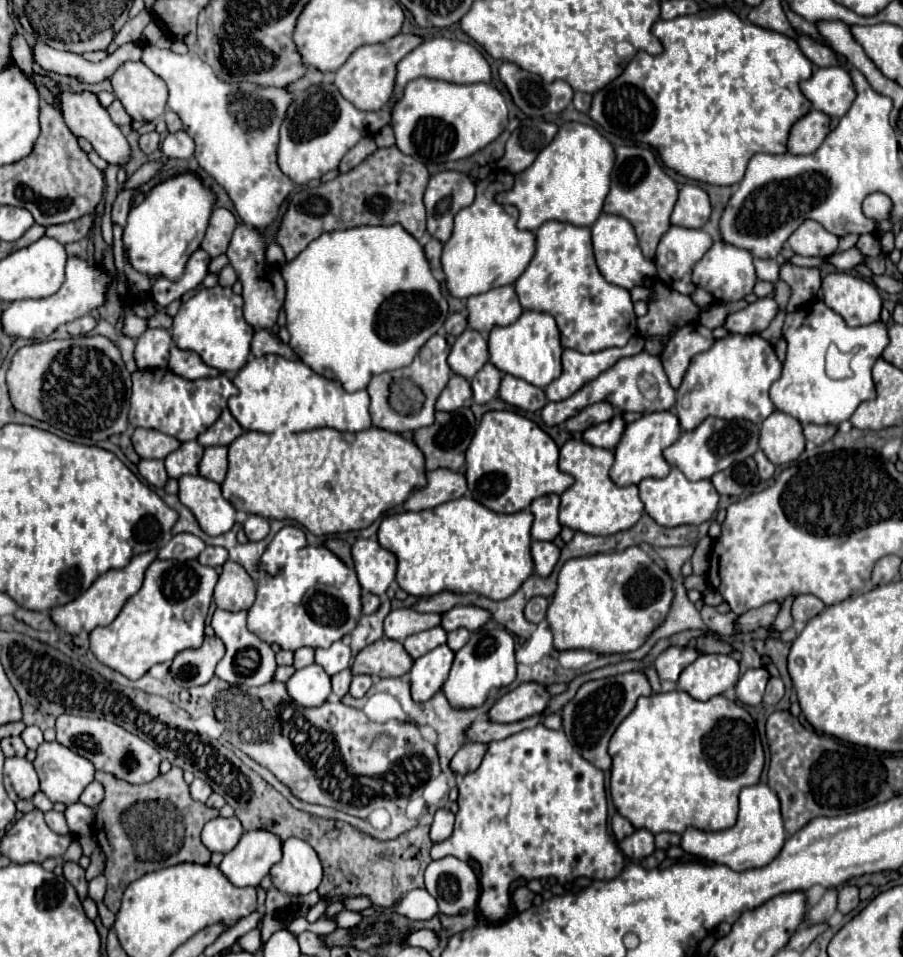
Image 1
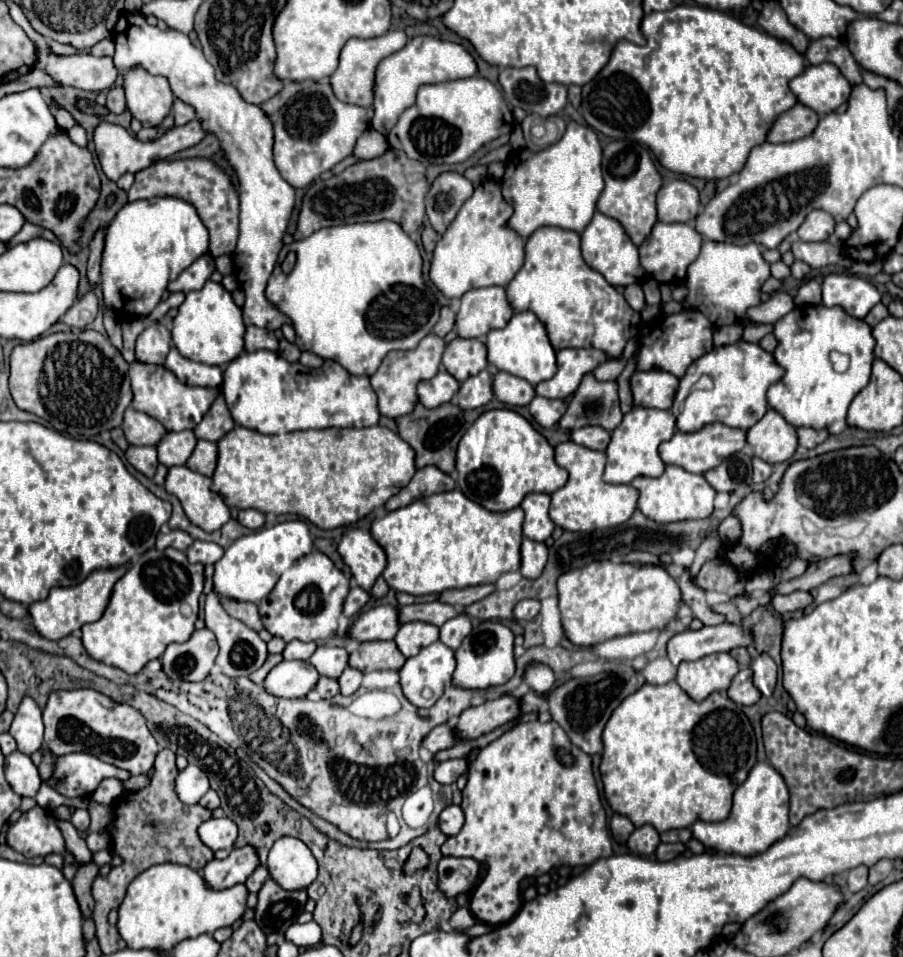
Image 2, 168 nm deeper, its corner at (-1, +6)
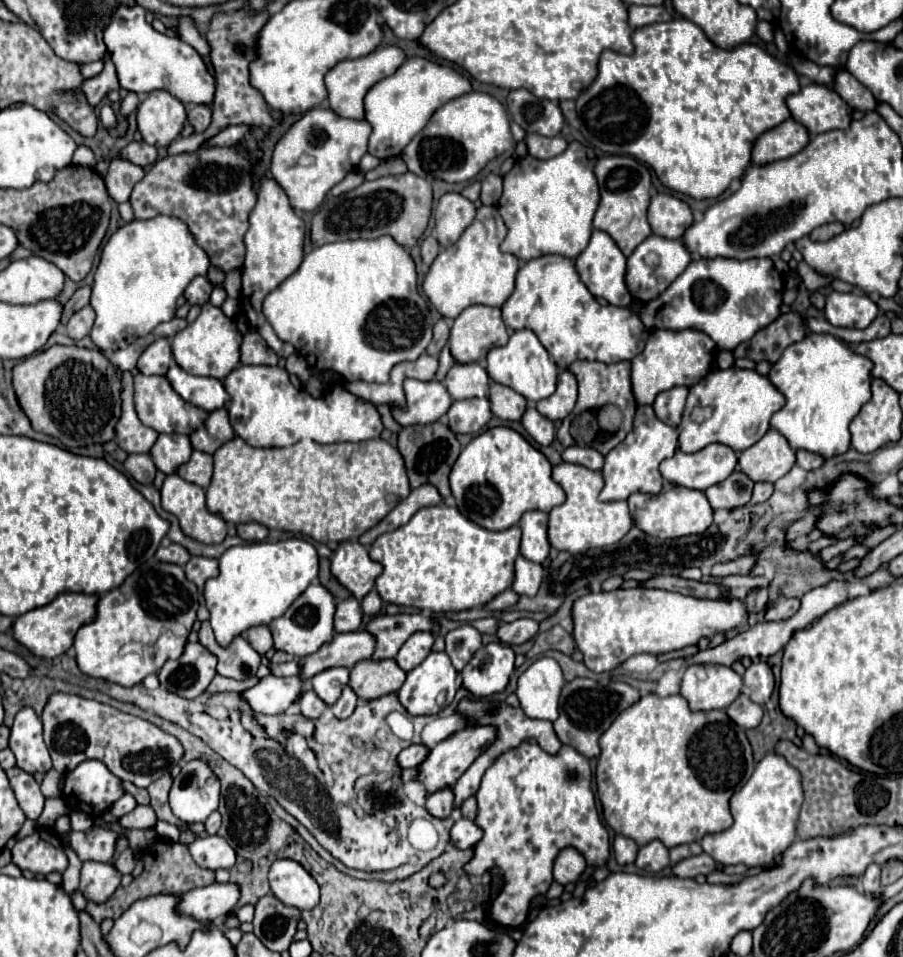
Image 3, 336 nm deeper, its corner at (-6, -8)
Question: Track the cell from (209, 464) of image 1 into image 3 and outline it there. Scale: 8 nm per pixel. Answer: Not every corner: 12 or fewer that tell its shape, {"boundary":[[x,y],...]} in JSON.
{"boundary":[[193,452],[177,474],[207,488],[213,476],[213,456]]}

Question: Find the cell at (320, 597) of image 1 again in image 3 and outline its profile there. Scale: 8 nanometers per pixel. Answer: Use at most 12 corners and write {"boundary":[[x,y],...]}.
{"boundary":[[311,582],[269,624],[275,648],[315,654],[335,636],[335,596]]}

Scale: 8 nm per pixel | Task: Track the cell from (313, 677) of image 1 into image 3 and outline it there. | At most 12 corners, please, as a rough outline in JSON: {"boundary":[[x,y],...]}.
{"boundary":[[267,676],[243,692],[259,714],[283,714],[303,694],[301,676]]}

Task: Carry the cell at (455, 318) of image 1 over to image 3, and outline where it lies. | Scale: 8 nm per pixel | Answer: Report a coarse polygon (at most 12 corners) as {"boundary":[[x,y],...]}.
{"boundary":[[441,320],[433,328],[427,354],[437,356],[449,342],[449,326]]}

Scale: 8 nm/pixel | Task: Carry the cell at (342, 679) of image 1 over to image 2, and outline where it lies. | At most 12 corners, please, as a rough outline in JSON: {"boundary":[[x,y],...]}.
{"boundary":[[322,678],[314,690],[320,698],[330,700],[338,694],[338,682]]}

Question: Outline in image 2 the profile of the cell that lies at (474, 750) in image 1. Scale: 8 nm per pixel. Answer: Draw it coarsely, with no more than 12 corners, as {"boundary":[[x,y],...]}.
{"boundary":[[464,758],[440,762],[434,780],[454,784],[468,770]]}

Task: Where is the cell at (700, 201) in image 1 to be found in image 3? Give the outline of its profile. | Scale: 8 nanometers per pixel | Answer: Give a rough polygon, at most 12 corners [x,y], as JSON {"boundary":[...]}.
{"boundary":[[671,194],[651,198],[653,234],[681,238],[693,212]]}

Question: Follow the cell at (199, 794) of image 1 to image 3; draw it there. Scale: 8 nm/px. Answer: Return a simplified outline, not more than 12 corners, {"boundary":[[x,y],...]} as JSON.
{"boundary":[[203,760],[181,766],[169,804],[205,822],[219,804],[219,780]]}

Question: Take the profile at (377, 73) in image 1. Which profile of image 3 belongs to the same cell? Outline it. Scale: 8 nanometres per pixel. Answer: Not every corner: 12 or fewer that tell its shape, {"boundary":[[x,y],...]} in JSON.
{"boundary":[[397,46],[339,62],[325,76],[331,110],[363,120],[369,88],[405,60]]}

